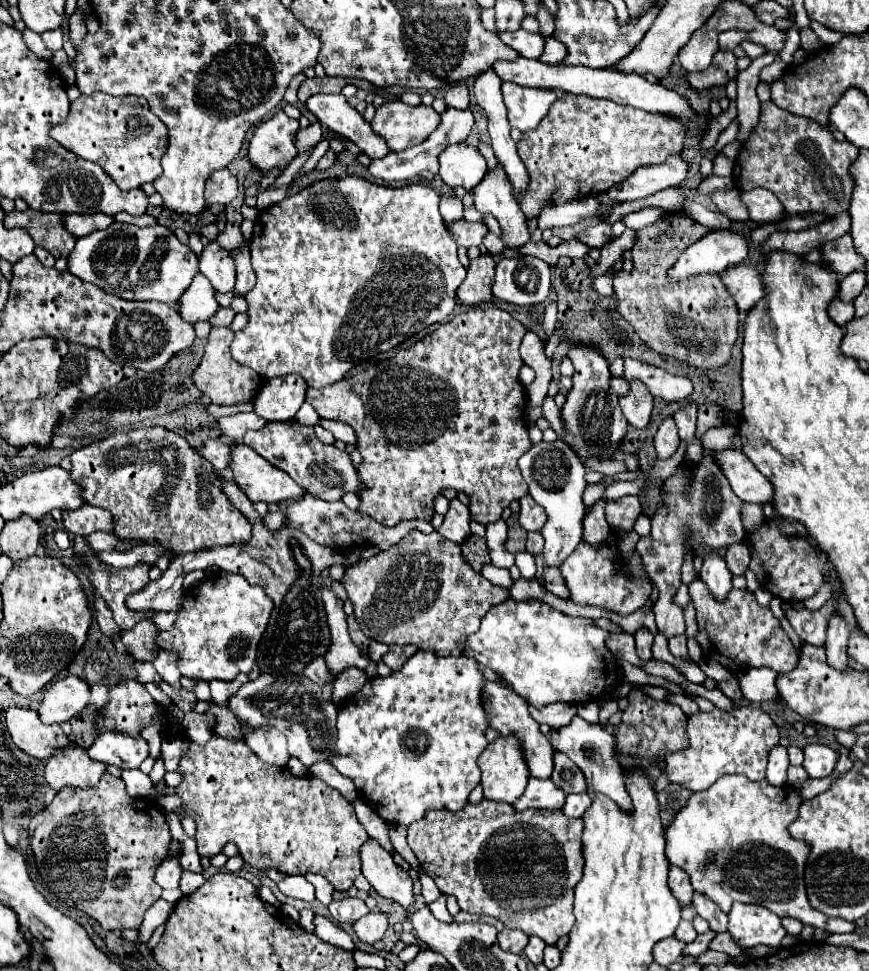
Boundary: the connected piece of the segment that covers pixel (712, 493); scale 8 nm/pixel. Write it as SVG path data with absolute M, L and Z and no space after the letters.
M704 452L704 460L696 466L690 486L686 484L682 468L678 468L676 476L664 482L664 496L666 496L664 508L652 516L652 532L638 540L636 552L640 554L650 580L660 590L660 596L652 608L656 614L658 632L662 632L666 638L672 638L686 632L682 608L672 602L672 596L680 586L680 566L684 562L684 544L682 544L684 532L688 536L694 534L690 538L692 546L700 544L706 550L722 550L730 544L744 542L746 532L742 528L742 516L740 516L742 500L732 492L726 476L712 460L710 452Z

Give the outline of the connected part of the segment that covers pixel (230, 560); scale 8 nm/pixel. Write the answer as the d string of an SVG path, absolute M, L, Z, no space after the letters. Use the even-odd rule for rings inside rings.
M220 478L220 482L222 492L228 496L228 500L250 520L252 540L240 546L222 546L200 552L188 552L184 556L174 556L170 568L162 574L162 578L156 582L148 582L140 592L128 596L126 604L132 612L178 612L184 594L182 580L188 572L206 570L210 566L216 566L226 572L240 572L250 584L260 584L266 590L266 594L274 600L274 610L268 628L258 646L256 664L264 674L300 674L304 670L304 664L324 656L330 644L330 634L324 618L324 602L320 598L320 572L324 568L330 568L332 564L348 568L350 562L340 552L308 540L308 536L300 530L268 530L262 524L258 512L252 508L252 502L236 486L236 482L224 478Z

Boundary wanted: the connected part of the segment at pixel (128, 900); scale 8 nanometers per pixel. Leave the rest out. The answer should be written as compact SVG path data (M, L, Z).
M104 774L92 788L62 788L52 804L30 820L30 846L34 850L38 872L48 888L68 906L86 912L104 930L140 928L144 912L162 894L154 892L154 872L166 858L170 840L172 836L158 804L146 798L130 798L122 778L110 774Z

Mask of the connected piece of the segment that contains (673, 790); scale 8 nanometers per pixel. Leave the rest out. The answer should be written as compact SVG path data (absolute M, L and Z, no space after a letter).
M668 784L662 792L658 792L658 800L660 800L660 820L664 824L664 828L672 822L674 814L688 802L690 790L682 788L680 784Z

